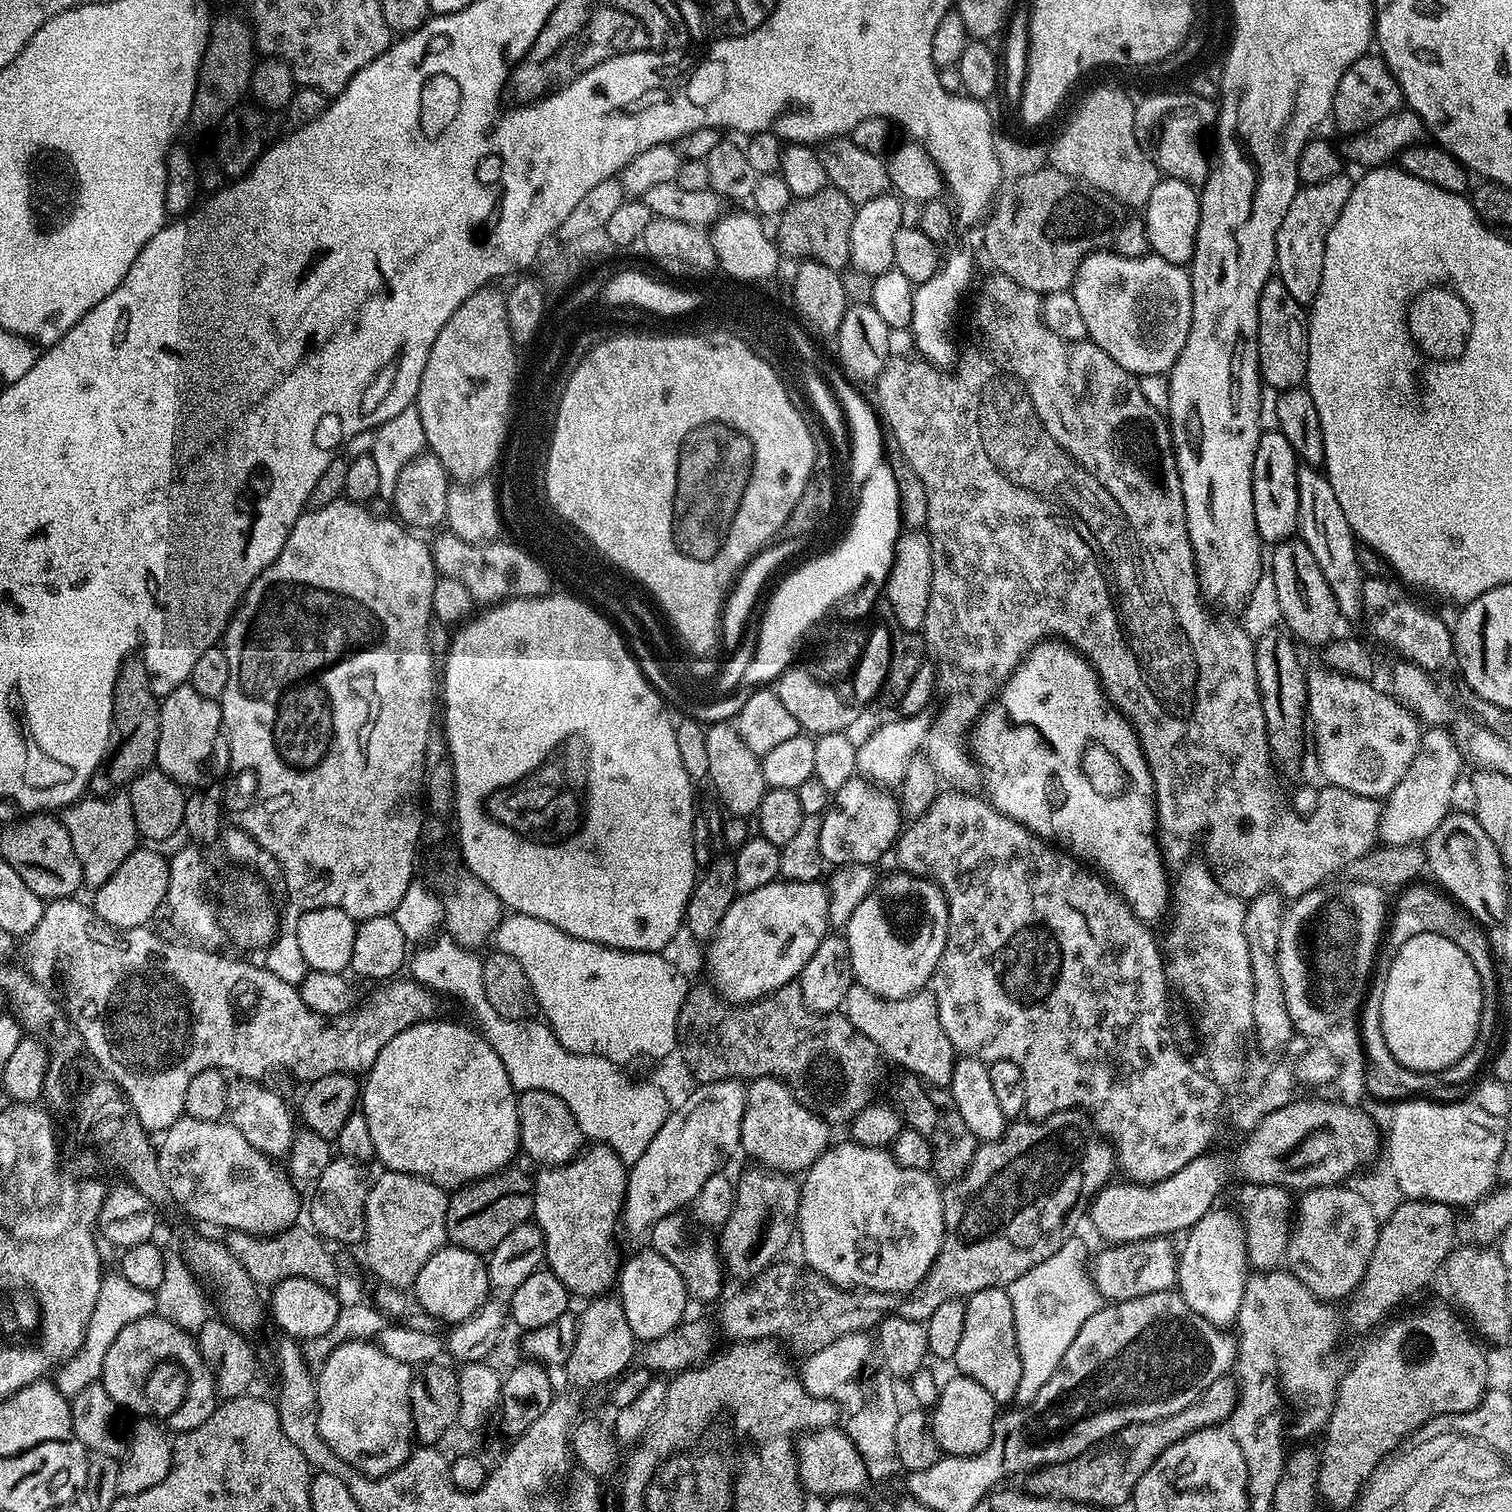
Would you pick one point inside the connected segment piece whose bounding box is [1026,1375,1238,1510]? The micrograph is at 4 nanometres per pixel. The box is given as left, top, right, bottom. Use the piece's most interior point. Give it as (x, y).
(1104, 1476)

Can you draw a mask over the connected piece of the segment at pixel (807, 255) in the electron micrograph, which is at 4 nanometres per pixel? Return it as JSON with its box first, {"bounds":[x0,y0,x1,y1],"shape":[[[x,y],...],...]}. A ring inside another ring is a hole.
{"bounds":[774,187,857,270],"shape":[[[834,187],[818,190],[818,194],[793,199],[788,209],[778,217],[774,239],[783,255],[800,256],[801,261],[813,260],[837,270],[849,267],[850,226],[854,226],[857,205]]]}

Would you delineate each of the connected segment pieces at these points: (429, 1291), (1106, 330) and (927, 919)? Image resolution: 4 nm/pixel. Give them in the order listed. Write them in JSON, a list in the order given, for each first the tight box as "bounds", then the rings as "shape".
[{"bounds":[414,1246,489,1325],"shape":[[[445,1246],[439,1248],[422,1270],[414,1283],[416,1300],[420,1308],[428,1316],[436,1320],[445,1320],[445,1325],[461,1324],[470,1318],[489,1299],[488,1266],[485,1257],[479,1252],[471,1252],[465,1248]]]},{"bounds":[1070,250,1193,377],"shape":[[[1101,250],[1087,256],[1076,272],[1070,289],[1093,344],[1109,354],[1118,365],[1136,377],[1170,372],[1189,338],[1193,320],[1193,288],[1189,271],[1181,265],[1166,262],[1149,254],[1140,259],[1122,258],[1112,250]]]},{"bounds":[846,870,948,1000],"shape":[[[899,870],[893,872],[893,876],[885,880],[883,877],[869,896],[858,902],[858,910],[850,914],[850,922],[846,925],[855,983],[866,986],[866,990],[883,1000],[906,998],[921,991],[931,981],[948,937],[948,903],[944,901],[944,891],[931,879]]]}]

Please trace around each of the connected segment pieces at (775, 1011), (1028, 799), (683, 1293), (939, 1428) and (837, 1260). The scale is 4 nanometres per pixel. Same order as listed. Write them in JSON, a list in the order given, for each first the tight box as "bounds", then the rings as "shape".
[{"bounds":[676,983,882,1125],"shape":[[[707,983],[689,987],[678,1018],[676,1039],[678,1049],[685,1056],[693,1078],[700,1084],[712,1080],[738,1080],[751,1082],[760,1076],[775,1076],[792,1089],[794,1098],[806,1105],[829,1125],[847,1125],[873,1099],[876,1071],[882,1057],[879,1048],[853,1026],[839,1011],[817,1014],[804,1005],[799,983],[782,986],[777,992],[743,1005],[729,1004]]]},{"bounds":[970,638,1170,926],"shape":[[[1049,638],[1040,641],[1024,655],[1020,665],[997,692],[995,700],[980,713],[980,717],[973,724],[970,733],[970,755],[976,767],[980,769],[982,792],[992,807],[1006,814],[1014,822],[1026,826],[1034,835],[1042,837],[1049,844],[1067,852],[1069,856],[1075,856],[1077,860],[1103,876],[1120,893],[1121,898],[1127,902],[1130,910],[1143,924],[1152,926],[1155,925],[1155,920],[1165,919],[1170,908],[1170,872],[1168,876],[1169,869],[1166,867],[1166,860],[1158,843],[1152,775],[1140,749],[1140,739],[1137,738],[1136,731],[1129,724],[1128,719],[1117,708],[1113,708],[1108,697],[1104,695],[1100,680],[1091,664],[1071,644]]]},{"bounds":[618,1246,690,1342],"shape":[[[644,1246],[641,1252],[625,1259],[618,1269],[618,1299],[626,1314],[626,1322],[630,1322],[630,1330],[637,1341],[647,1342],[662,1338],[662,1334],[670,1334],[685,1319],[684,1311],[690,1305],[690,1297],[682,1282],[682,1274],[662,1254],[658,1254],[650,1246]]]},{"bounds":[930,1374,998,1456],"shape":[[[952,1374],[940,1386],[940,1397],[936,1407],[931,1409],[930,1423],[932,1433],[938,1442],[941,1453],[946,1456],[977,1456],[990,1446],[990,1438],[994,1434],[994,1422],[998,1415],[998,1405],[990,1393],[974,1378]]]},{"bounds":[796,1142,944,1294],"shape":[[[845,1142],[845,1144],[833,1143],[814,1163],[803,1173],[799,1181],[800,1186],[800,1209],[796,1212],[798,1221],[798,1240],[800,1236],[800,1248],[804,1251],[803,1263],[811,1271],[825,1276],[831,1284],[838,1284],[841,1288],[853,1290],[878,1290],[879,1292],[898,1292],[907,1294],[922,1282],[922,1278],[930,1270],[938,1250],[942,1246],[944,1237],[944,1193],[935,1175],[931,1171],[910,1170],[910,1166],[902,1166],[892,1156],[888,1148],[871,1148]]]}]

